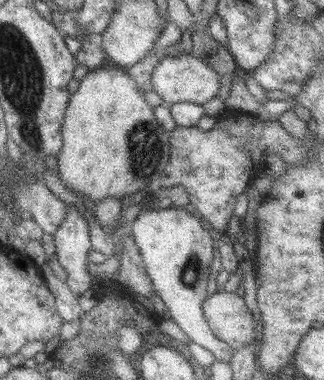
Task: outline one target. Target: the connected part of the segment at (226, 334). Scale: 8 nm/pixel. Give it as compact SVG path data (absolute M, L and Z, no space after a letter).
M222 290L207 296L202 314L212 334L234 351L256 342L253 316L236 293Z

